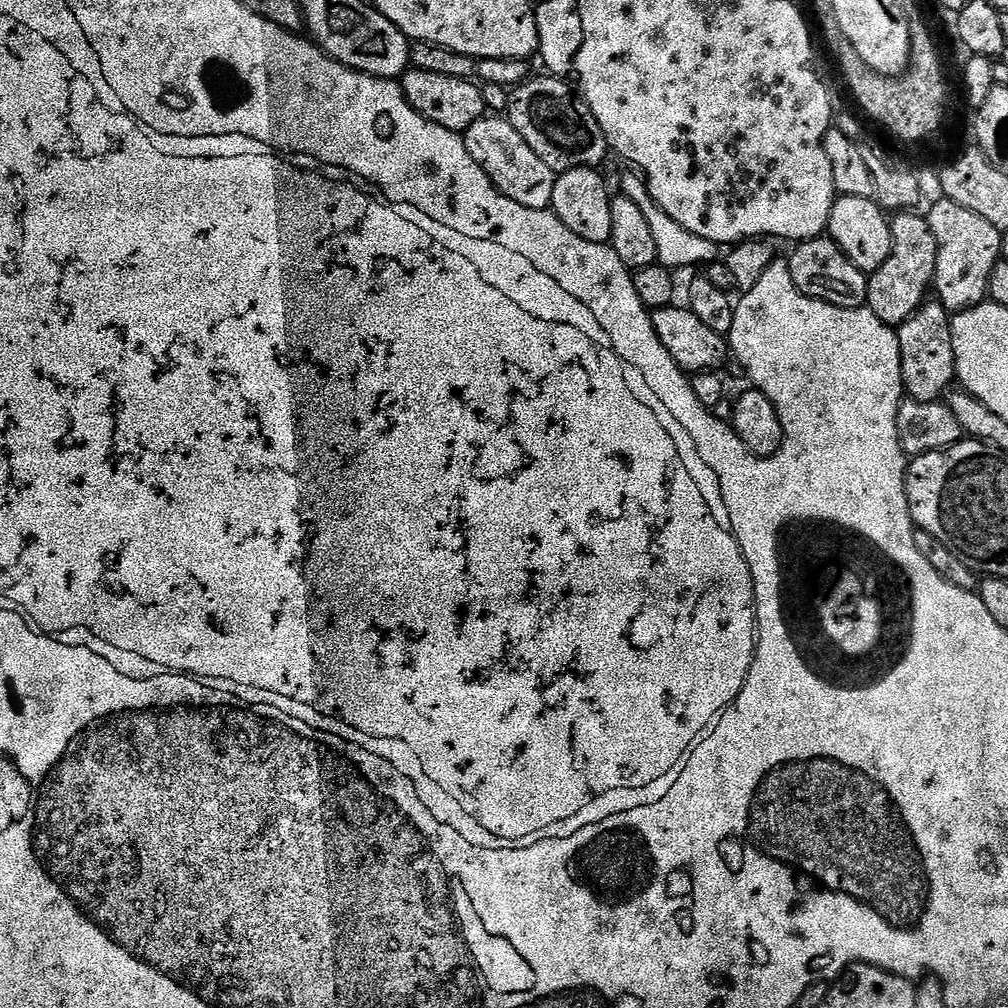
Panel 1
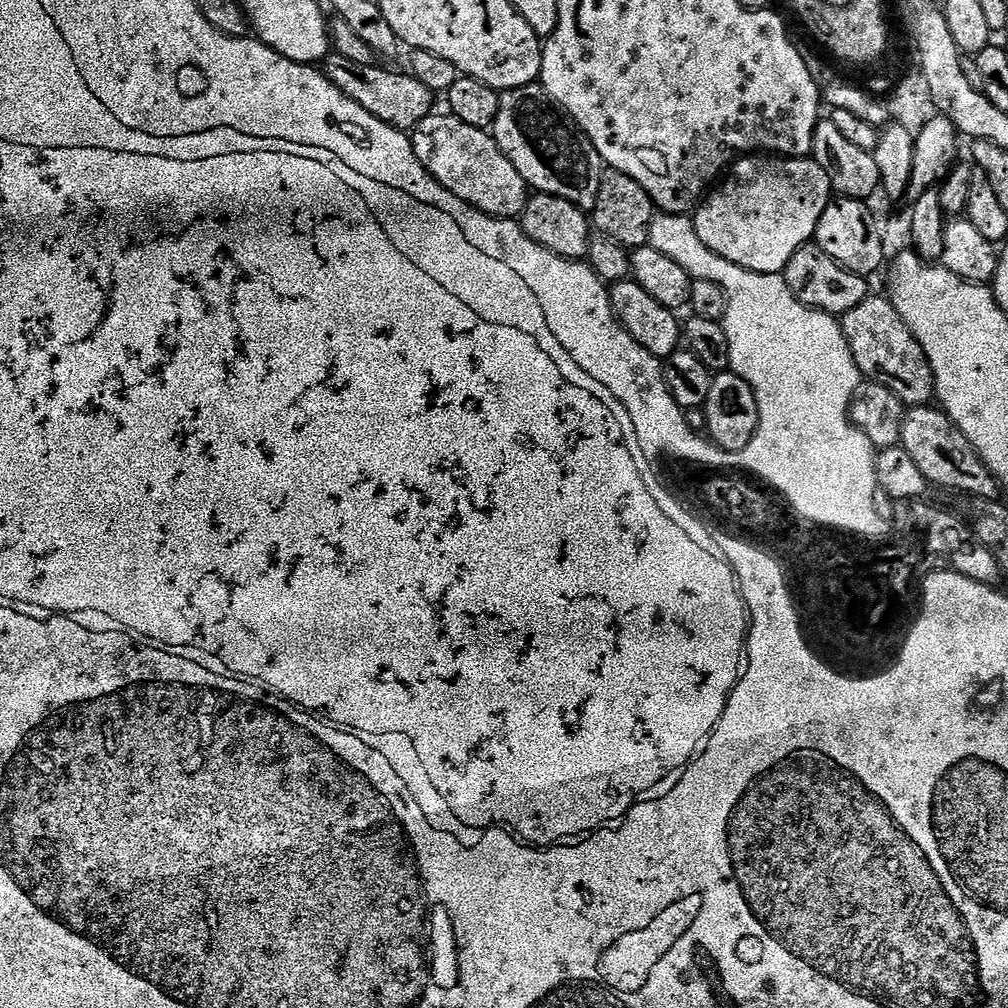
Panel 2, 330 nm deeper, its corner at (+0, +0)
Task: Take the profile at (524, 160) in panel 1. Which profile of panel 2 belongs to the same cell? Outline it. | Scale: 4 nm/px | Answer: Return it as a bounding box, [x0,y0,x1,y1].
[410,115,530,218]

